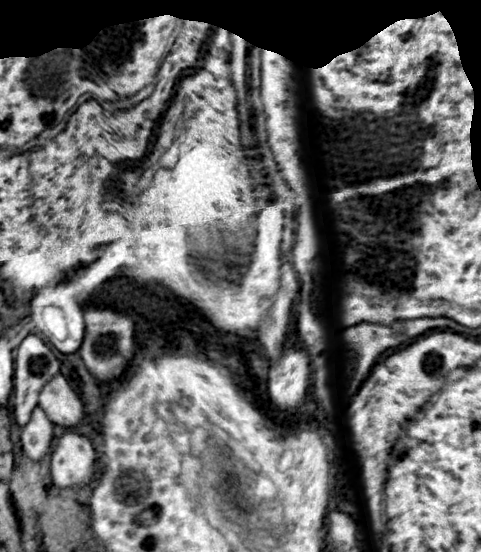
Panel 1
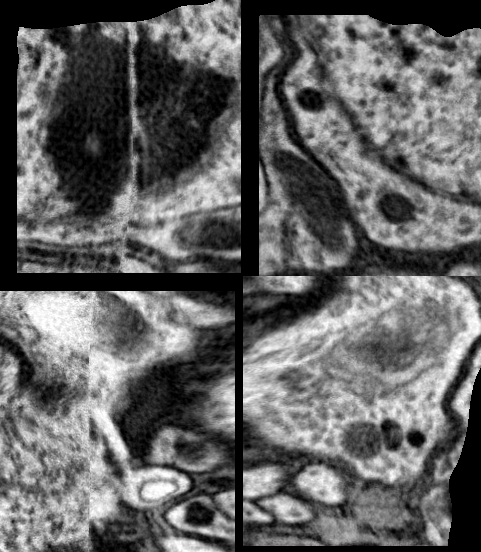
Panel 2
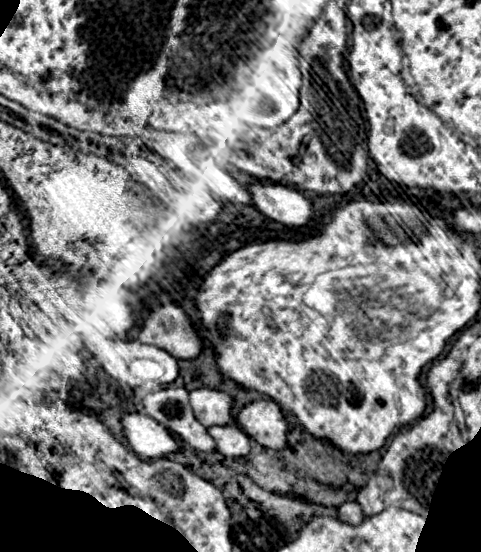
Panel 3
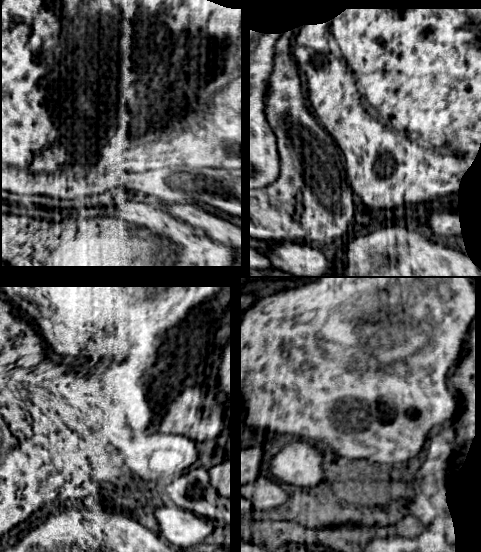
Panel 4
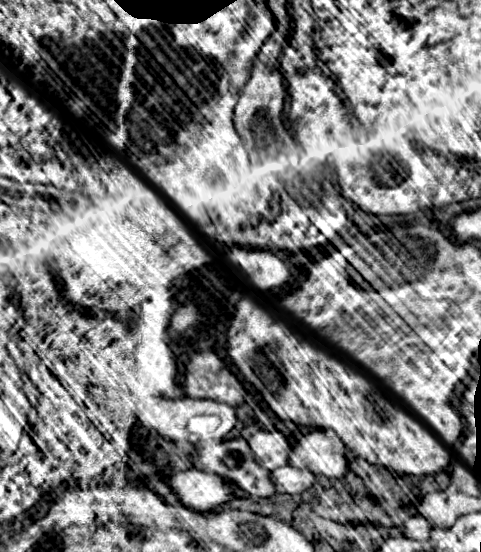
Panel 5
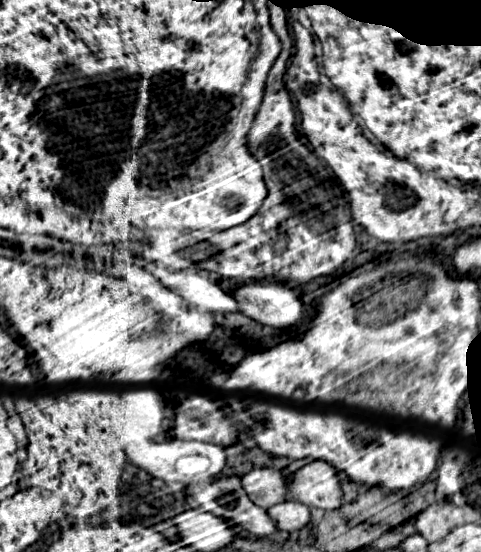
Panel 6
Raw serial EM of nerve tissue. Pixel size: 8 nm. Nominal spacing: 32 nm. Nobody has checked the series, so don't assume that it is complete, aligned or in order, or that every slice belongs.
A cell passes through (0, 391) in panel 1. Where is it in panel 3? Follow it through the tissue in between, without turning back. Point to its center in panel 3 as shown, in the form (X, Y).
(149, 440)

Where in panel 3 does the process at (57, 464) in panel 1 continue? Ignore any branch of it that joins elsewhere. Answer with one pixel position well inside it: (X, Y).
(263, 421)

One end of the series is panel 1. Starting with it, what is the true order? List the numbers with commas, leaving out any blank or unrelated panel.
1, 2, 4, 3, 6, 5

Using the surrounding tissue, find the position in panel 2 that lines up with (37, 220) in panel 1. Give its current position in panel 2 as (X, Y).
(58, 489)

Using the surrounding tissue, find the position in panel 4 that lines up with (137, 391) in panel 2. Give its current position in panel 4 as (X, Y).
(175, 349)

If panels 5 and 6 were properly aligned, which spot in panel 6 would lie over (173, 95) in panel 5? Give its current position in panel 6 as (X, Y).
(182, 133)

